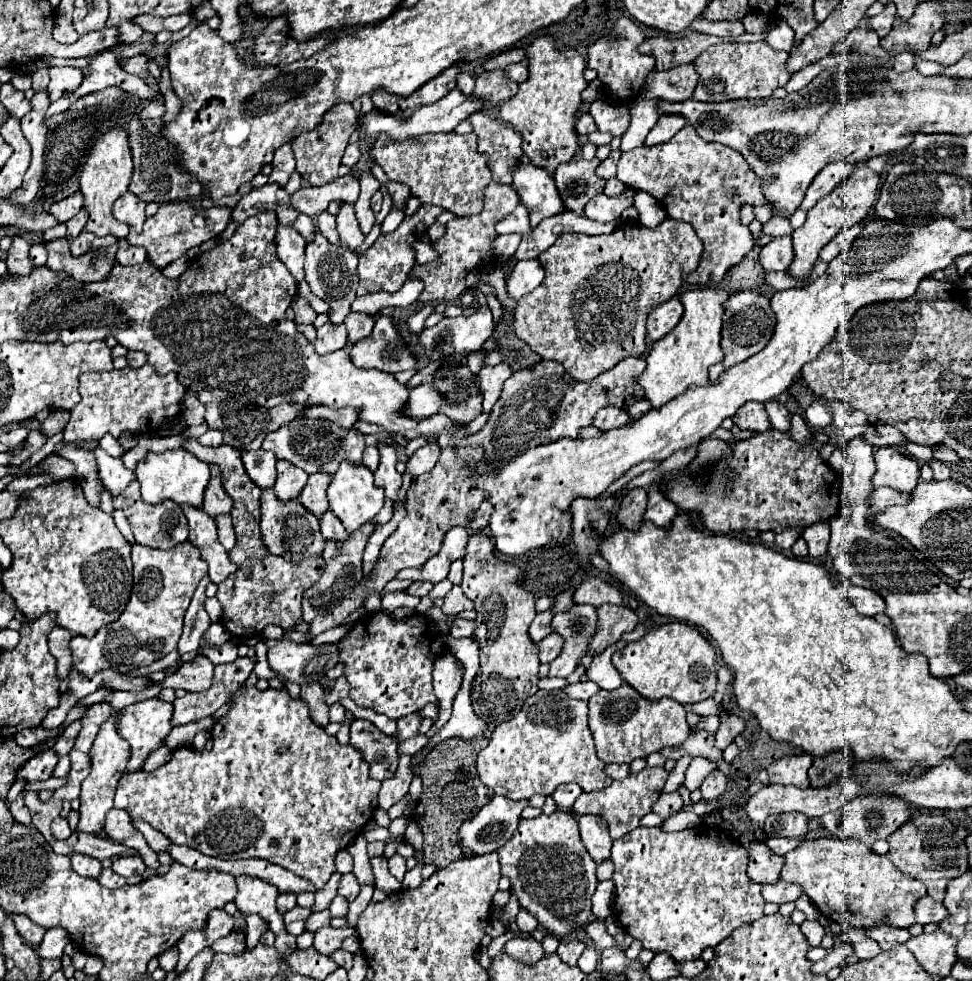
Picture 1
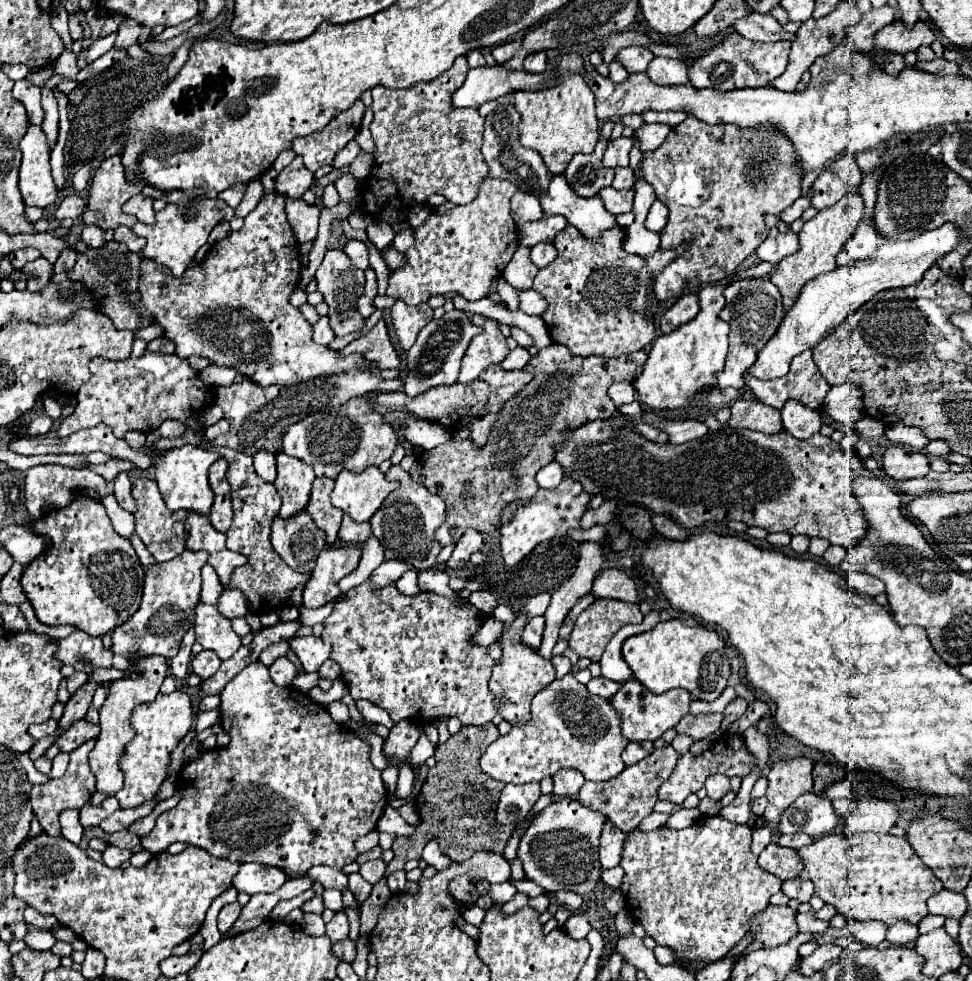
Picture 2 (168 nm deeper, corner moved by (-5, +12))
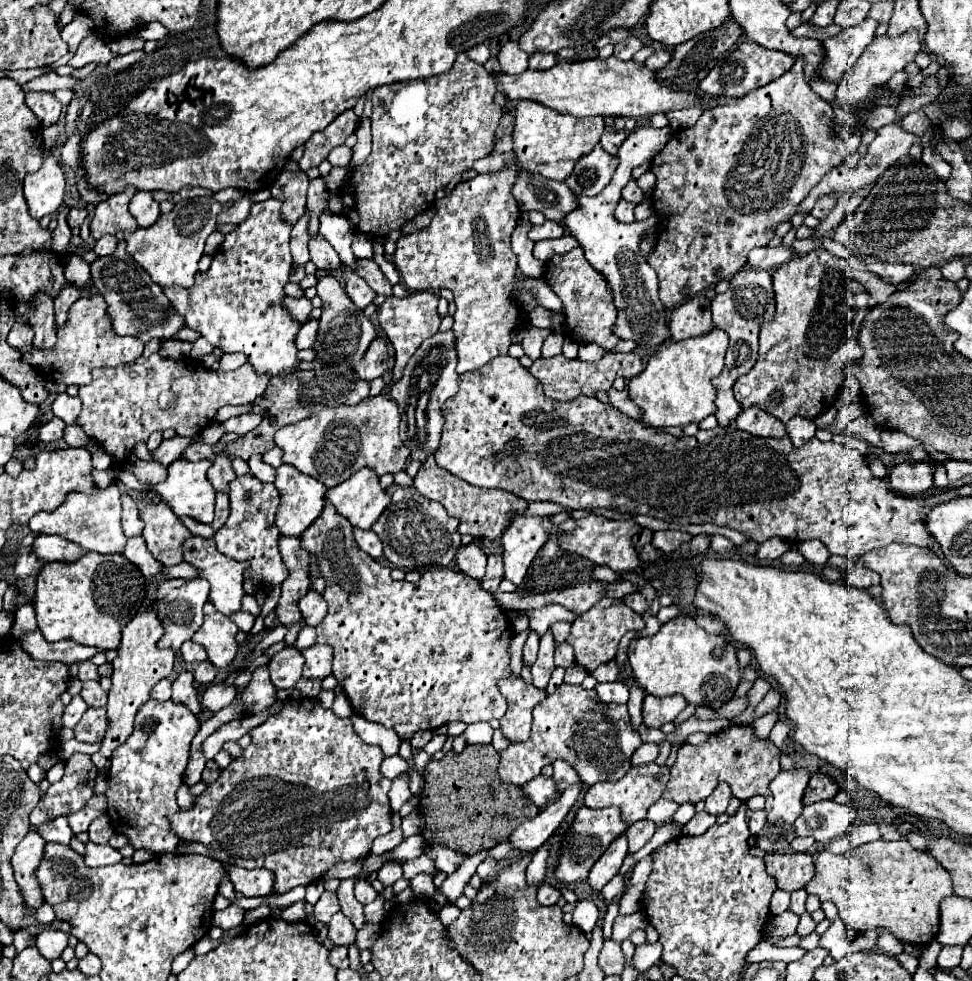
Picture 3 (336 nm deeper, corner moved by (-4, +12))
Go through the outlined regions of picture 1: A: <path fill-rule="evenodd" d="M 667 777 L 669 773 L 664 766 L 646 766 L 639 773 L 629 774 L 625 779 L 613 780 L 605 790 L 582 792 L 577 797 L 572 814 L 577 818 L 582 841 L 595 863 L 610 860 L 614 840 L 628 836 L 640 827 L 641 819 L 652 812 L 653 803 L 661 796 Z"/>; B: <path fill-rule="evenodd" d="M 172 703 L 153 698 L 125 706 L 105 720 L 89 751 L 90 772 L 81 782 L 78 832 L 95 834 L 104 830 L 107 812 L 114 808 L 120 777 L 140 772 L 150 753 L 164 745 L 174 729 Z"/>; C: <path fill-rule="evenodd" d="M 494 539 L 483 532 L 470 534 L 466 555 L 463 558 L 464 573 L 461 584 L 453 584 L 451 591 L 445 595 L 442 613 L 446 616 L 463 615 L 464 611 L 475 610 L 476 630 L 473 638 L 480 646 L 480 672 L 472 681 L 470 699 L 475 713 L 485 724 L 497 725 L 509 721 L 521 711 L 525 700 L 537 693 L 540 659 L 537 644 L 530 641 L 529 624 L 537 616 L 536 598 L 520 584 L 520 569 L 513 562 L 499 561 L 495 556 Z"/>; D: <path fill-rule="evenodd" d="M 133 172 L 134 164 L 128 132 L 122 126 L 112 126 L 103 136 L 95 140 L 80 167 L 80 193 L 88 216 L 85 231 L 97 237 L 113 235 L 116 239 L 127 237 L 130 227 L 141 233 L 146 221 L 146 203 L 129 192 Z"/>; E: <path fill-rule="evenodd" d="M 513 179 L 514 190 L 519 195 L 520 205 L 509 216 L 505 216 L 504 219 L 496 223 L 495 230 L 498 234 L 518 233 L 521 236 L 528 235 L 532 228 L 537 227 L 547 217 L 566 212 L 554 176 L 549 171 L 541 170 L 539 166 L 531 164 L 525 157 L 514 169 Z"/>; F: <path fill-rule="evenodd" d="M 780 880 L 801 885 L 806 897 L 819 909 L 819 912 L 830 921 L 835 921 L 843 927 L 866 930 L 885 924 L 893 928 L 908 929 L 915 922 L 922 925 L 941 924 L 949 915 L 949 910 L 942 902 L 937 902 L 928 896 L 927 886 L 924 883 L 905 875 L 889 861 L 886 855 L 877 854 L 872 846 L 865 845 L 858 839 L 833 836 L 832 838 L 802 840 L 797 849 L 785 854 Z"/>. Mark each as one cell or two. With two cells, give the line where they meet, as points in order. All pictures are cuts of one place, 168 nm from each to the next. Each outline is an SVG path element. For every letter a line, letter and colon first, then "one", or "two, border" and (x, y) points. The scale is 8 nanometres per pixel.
A: two, border (576, 816), (597, 814), (606, 822), (608, 833), (614, 839)
B: two, border (115, 713), (118, 732), (128, 742), (130, 749), (130, 755), (124, 769), (125, 773)
C: two, border (460, 584), (460, 589), (473, 603), (474, 608)
D: two, border (128, 192), (112, 205), (111, 213), (129, 227)
E: two, border (520, 204), (527, 210), (531, 228)
F: two, border (927, 896), (923, 896), (913, 907), (916, 921)

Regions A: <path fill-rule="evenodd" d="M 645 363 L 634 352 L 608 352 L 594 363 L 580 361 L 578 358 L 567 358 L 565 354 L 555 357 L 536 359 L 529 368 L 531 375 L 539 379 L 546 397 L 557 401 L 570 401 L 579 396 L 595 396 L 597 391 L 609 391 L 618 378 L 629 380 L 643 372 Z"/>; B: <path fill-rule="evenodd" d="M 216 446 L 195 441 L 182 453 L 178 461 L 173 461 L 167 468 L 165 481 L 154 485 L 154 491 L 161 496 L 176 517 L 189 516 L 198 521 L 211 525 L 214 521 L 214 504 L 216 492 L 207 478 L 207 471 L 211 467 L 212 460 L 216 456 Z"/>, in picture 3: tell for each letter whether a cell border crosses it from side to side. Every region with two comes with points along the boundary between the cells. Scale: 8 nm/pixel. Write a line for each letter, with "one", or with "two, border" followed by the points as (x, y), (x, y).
A: one
B: two, border (180, 458), (191, 461), (202, 458), (211, 460)

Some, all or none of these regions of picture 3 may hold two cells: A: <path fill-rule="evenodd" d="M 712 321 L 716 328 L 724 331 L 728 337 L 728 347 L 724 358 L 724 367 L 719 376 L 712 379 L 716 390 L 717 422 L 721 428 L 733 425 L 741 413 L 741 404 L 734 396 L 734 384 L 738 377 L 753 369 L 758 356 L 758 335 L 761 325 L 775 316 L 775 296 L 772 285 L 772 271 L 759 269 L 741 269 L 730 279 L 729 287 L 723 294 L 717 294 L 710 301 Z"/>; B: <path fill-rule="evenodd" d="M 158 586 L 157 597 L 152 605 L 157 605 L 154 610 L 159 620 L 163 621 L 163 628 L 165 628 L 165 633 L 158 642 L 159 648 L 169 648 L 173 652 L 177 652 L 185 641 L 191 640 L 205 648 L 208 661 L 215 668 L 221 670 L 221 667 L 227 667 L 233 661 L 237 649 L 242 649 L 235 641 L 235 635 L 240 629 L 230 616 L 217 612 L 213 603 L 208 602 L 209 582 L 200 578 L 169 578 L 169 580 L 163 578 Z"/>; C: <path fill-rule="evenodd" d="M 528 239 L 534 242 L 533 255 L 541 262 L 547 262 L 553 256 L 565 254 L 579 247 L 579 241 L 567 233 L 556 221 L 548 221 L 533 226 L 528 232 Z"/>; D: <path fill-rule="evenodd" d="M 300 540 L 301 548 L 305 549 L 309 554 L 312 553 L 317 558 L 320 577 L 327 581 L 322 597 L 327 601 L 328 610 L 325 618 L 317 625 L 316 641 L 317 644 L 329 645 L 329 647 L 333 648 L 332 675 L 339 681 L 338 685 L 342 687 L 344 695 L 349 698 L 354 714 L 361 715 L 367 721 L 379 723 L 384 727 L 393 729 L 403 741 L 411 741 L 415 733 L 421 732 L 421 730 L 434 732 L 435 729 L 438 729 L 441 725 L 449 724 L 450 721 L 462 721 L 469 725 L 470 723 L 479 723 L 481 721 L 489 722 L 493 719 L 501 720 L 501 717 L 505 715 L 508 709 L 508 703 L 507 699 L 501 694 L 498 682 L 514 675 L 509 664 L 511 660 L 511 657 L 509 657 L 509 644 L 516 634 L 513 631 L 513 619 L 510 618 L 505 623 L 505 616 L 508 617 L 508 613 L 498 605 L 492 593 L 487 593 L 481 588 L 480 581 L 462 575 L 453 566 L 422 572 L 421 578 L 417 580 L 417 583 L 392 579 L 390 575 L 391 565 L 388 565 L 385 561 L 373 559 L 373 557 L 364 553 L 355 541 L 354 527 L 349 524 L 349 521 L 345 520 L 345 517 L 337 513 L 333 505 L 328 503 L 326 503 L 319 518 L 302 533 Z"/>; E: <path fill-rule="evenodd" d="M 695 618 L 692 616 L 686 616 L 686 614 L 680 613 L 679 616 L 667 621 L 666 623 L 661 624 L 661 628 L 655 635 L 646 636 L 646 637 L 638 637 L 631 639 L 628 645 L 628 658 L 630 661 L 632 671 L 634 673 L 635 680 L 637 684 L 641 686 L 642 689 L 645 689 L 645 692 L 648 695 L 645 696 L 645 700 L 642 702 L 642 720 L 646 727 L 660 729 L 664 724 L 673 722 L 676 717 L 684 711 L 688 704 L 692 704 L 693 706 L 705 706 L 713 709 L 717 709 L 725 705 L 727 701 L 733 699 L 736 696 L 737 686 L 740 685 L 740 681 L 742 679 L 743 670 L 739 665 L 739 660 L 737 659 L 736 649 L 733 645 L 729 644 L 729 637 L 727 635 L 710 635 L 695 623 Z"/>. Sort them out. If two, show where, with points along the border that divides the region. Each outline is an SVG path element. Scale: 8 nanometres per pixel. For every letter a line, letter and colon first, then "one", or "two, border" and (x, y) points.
A: one
B: two, border (207, 601), (203, 606), (203, 621), (191, 639)
C: two, border (566, 232), (563, 236), (544, 238), (534, 242)
D: one
E: two, border (648, 695), (653, 694), (661, 697), (680, 694), (687, 704)

